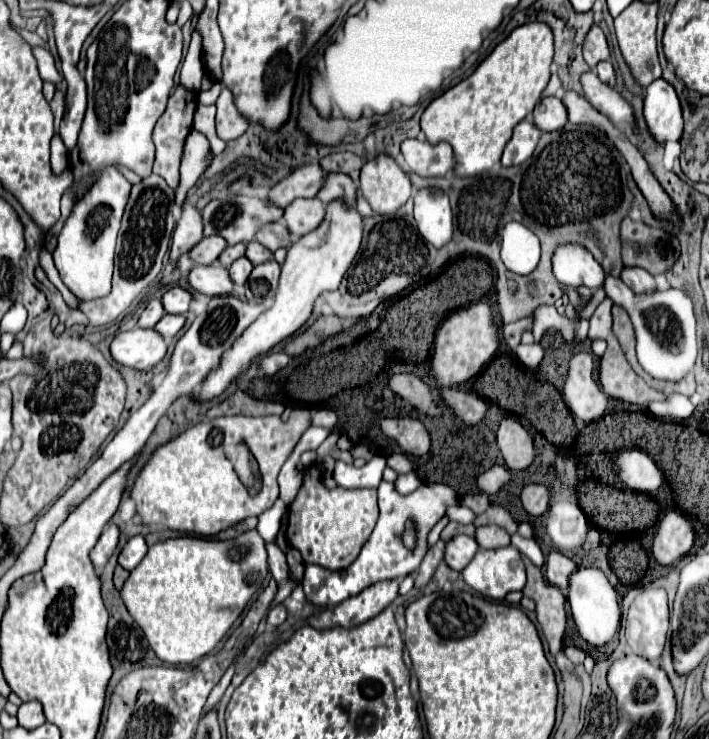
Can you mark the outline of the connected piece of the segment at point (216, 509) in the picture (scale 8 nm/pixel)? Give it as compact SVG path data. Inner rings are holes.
M294 409L288 421L282 421L278 415L266 415L266 417L218 417L212 421L202 421L190 429L186 429L180 437L168 441L164 447L154 451L152 459L144 465L140 475L136 477L136 483L130 491L132 499L136 501L136 509L144 521L144 525L164 525L172 531L186 531L186 533L198 533L212 537L246 517L258 517L266 509L274 505L278 499L278 473L284 461L290 457L292 447L300 441L302 433L312 425L312 411L310 409ZM246 443L248 449L252 451L260 475L262 475L262 489L256 495L250 495L248 489L242 485L240 477L234 471L232 461L226 457L226 445L238 445Z

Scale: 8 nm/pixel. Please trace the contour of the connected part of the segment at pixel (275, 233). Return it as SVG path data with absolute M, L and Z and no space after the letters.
M274 221L274 223L258 229L256 241L262 243L264 247L268 247L270 251L276 251L278 247L288 247L290 245L290 233L288 233L284 223L280 225L280 221Z

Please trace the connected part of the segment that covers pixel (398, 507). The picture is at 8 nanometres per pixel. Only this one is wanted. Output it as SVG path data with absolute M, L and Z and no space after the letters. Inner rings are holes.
M382 481L378 487L378 505L380 505L380 519L362 547L358 559L342 571L330 571L320 565L306 565L304 577L302 577L302 587L306 593L306 599L310 605L318 605L320 609L324 607L334 607L340 605L342 601L358 595L366 587L378 583L378 581L392 581L392 579L404 579L406 575L412 575L418 571L422 557L426 555L426 535L434 523L438 523L444 515L446 509L452 505L458 505L458 495L456 491L446 485L446 483L422 483L414 493L402 495L396 491L396 487L388 481ZM408 519L416 519L418 523L418 545L414 551L406 551L404 545L400 543L400 533L404 531L404 523Z

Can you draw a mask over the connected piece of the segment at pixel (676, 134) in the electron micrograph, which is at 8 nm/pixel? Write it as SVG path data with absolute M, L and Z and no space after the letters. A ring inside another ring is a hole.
M658 79L646 87L644 119L656 143L664 145L666 141L680 141L684 131L682 107L674 87L668 81Z

